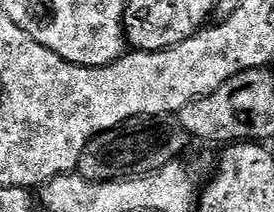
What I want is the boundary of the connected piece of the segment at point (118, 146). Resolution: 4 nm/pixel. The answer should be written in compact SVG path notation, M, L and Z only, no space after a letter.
M158 114L148 118L131 118L117 130L106 130L97 135L85 152L81 152L78 174L90 182L112 182L118 178L132 178L138 174L157 172L165 164L184 157L189 135L180 124L178 117Z

